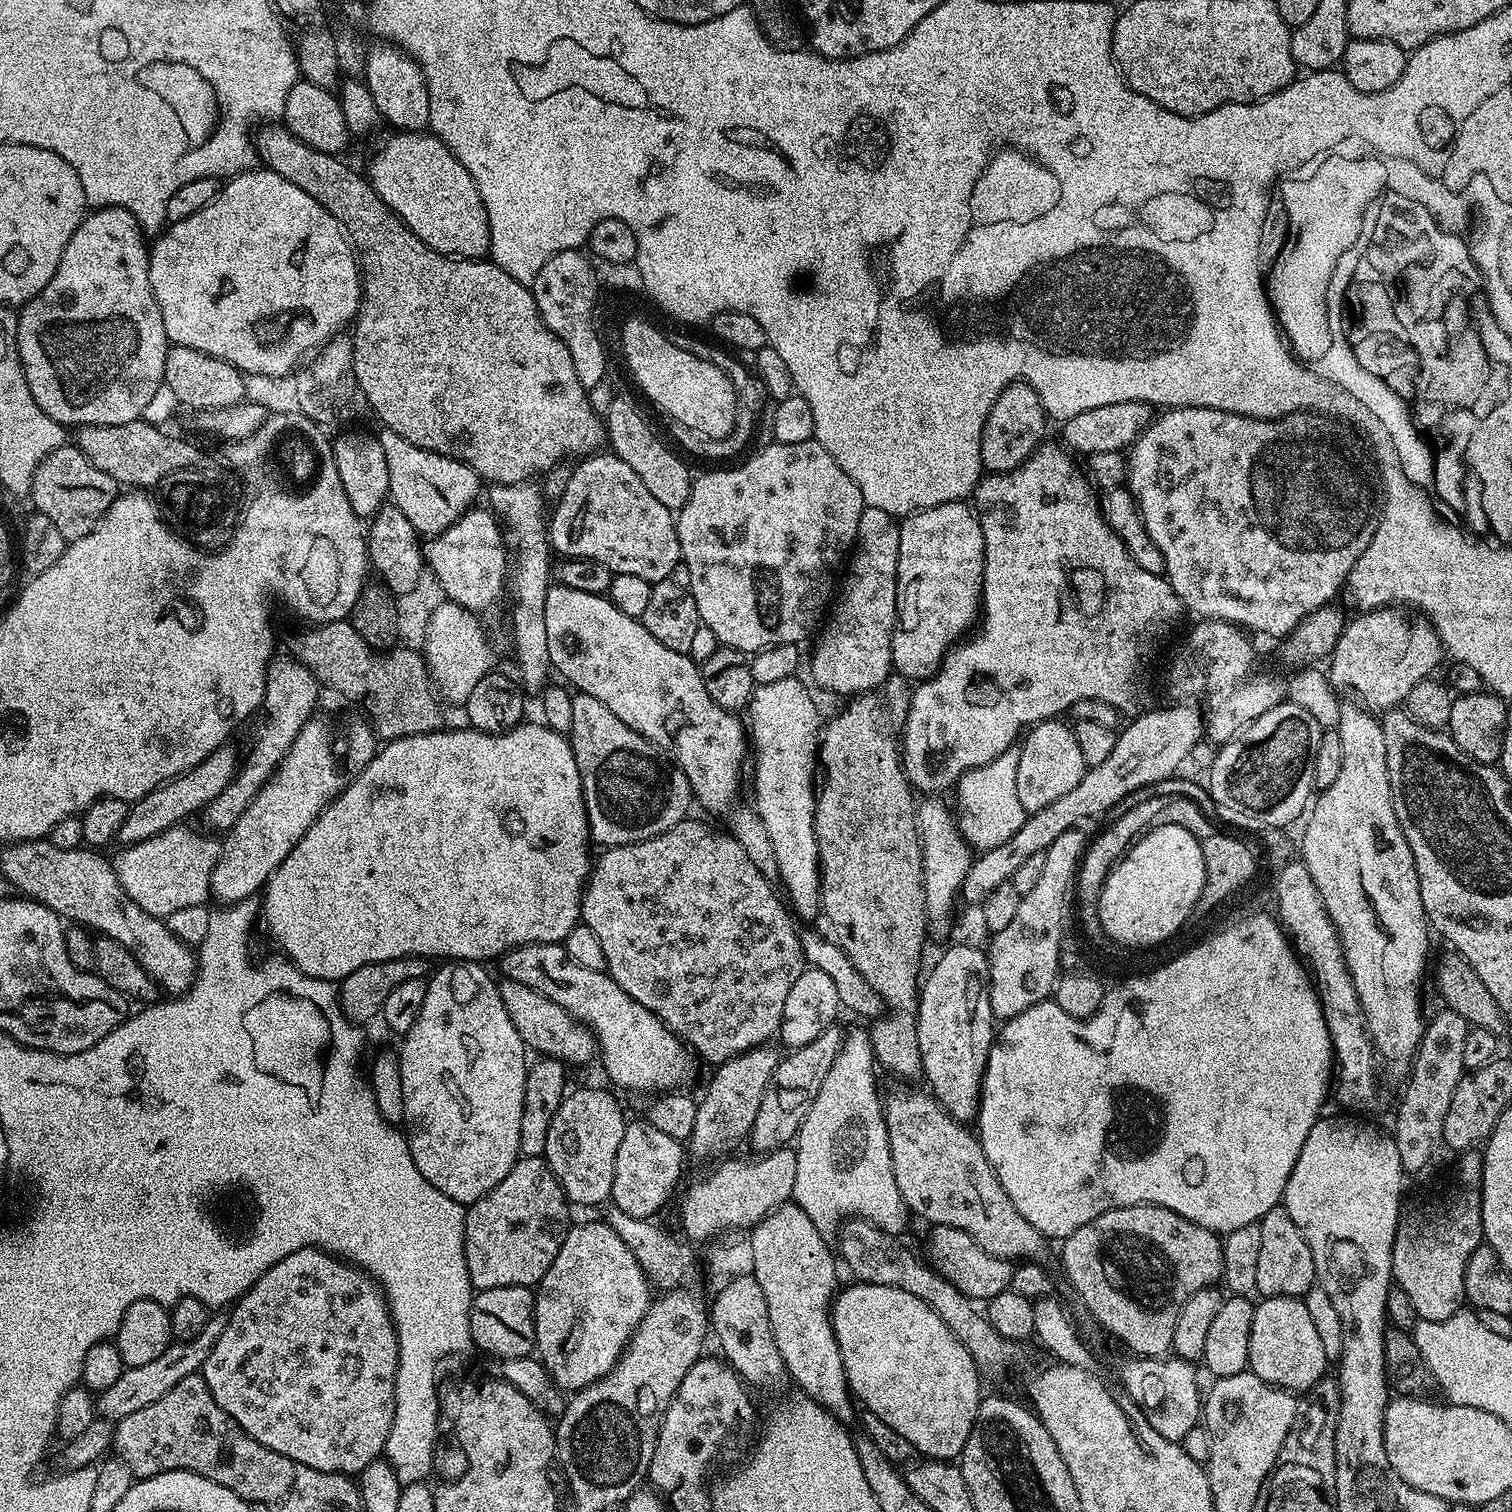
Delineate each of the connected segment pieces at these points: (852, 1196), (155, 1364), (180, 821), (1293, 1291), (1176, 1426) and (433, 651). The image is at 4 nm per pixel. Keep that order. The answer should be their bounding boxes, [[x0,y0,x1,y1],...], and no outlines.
[[792,1029,910,1238],[94,1315,227,1422],[116,743,242,846],[1256,1206,1317,1297],[1120,1356,1202,1443],[422,602,493,706]]

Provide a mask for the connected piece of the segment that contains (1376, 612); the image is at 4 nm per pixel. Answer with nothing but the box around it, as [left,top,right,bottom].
[1326,606,1446,714]

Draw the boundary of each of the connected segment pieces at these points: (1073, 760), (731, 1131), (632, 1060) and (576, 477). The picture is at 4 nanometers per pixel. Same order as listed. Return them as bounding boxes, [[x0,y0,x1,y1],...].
[[1018,718,1086,814],[686,1046,781,1161],[498,943,694,1092],[546,450,681,582]]

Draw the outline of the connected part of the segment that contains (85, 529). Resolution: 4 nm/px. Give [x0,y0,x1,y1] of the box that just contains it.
[30,442,117,542]

